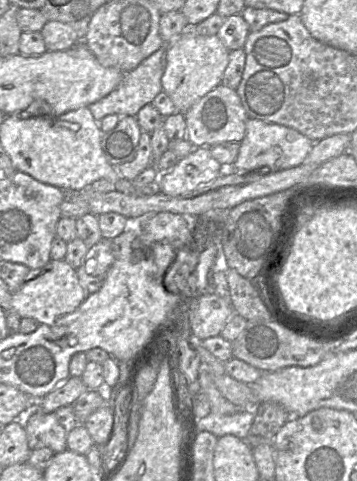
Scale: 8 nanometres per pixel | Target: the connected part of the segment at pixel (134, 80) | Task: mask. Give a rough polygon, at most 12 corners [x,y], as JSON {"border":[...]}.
{"border":[[166,45],[88,106],[97,123],[134,116],[163,91]]}

